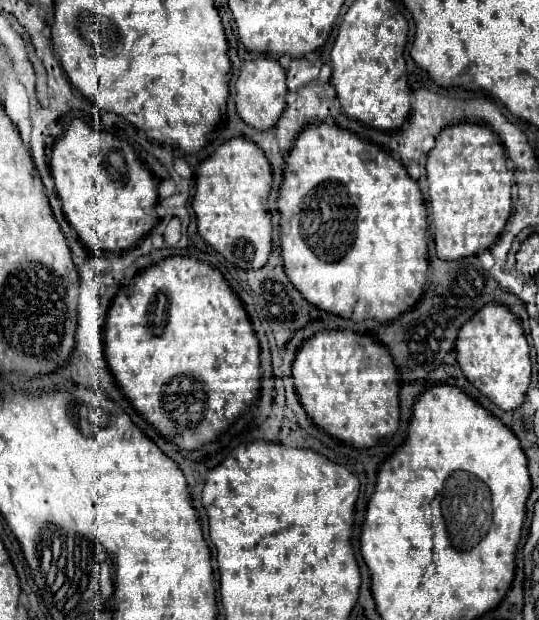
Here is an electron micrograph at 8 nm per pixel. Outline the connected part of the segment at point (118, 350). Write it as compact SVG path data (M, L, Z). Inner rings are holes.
M169 256L161 262L152 265L139 272L129 286L121 288L117 296L113 298L113 304L107 312L105 320L105 358L109 364L109 370L119 384L119 388L125 392L125 396L131 400L131 404L153 424L153 428L165 436L167 440L175 442L177 446L185 450L195 450L203 446L205 442L213 442L221 432L225 432L237 416L243 414L243 410L257 398L261 388L261 370L259 370L259 342L257 334L253 334L253 326L249 322L249 316L245 314L245 306L241 306L241 300L235 296L223 274L209 266L207 262L187 256Z

